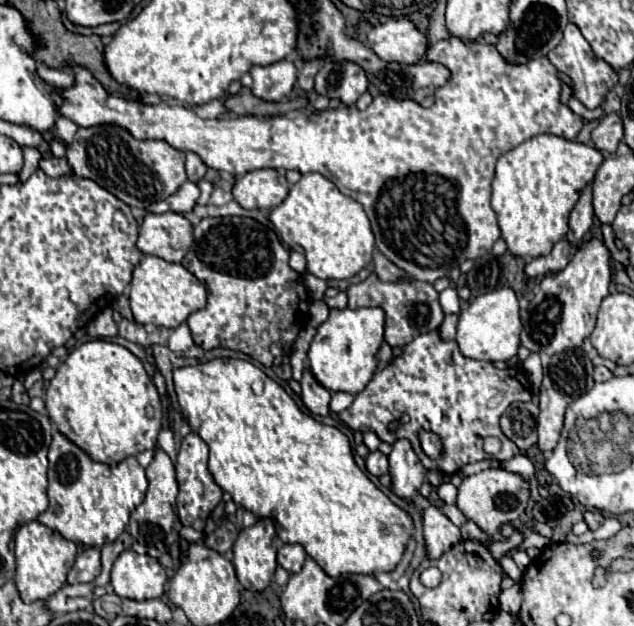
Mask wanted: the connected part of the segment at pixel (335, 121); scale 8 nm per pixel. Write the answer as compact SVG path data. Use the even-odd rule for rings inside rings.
M447 38L447 40L441 40L441 42L437 42L437 44L433 44L433 46L429 46L429 50L427 50L427 54L425 54L425 60L427 62L439 62L439 64L443 64L449 72L451 72L451 76L457 76L457 82L453 82L451 78L449 78L449 82L445 84L445 88L439 88L437 90L437 96L435 96L435 104L431 106L431 108L421 108L417 102L411 102L411 100L393 100L393 98L387 98L387 96L377 96L371 104L369 104L369 108L367 110L363 110L363 112L359 112L355 106L345 106L345 108L337 108L337 110L323 110L323 112L313 112L311 116L305 116L305 118L301 118L301 116L297 116L297 118L287 118L287 116L269 116L269 118L257 118L257 116L239 116L239 118L227 118L227 120L203 120L203 118L199 118L193 110L189 110L187 106L183 106L183 104L171 104L169 100L159 100L157 104L143 104L141 100L127 100L127 98L119 98L119 96L113 96L113 94L109 94L109 92L105 92L105 88L91 76L91 72L87 70L87 68L83 68L83 66L69 66L69 70L73 72L73 76L75 76L75 84L71 86L71 88L57 88L55 92L61 96L61 106L59 106L59 114L61 116L65 116L65 118L69 118L71 122L75 122L77 126L83 126L83 128L91 128L91 126L97 126L97 124L117 124L117 126L121 126L121 128L125 128L127 132L131 132L131 136L133 138L137 138L137 140L165 140L167 144L171 144L175 150L181 150L181 152L195 152L201 160L203 160L203 164L207 166L207 168L213 168L213 170L219 170L219 172L227 172L227 174L233 174L233 176L243 176L245 172L251 172L251 170L257 170L257 168L285 168L285 170L299 170L301 174L309 174L309 172L319 172L321 176L325 176L327 180L333 180L333 182L337 182L337 188L345 194L345 196L349 196L349 198L353 198L353 200L357 200L359 204L363 204L365 206L365 212L367 212L367 218L369 218L369 222L371 222L371 230L373 230L373 234L375 234L375 244L377 244L377 248L395 264L395 266L399 266L401 270L405 270L407 274L411 274L413 278L419 278L419 280L423 280L423 282L435 282L437 278L443 278L443 276L449 276L449 272L451 272L451 268L455 268L455 266L461 266L465 260L469 260L469 258L479 258L479 256L483 256L483 254L487 254L491 248L493 248L493 244L499 240L499 236L501 236L501 232L499 232L499 226L497 226L497 216L495 216L495 212L493 212L493 208L491 208L491 180L493 180L493 174L495 174L495 160L503 154L503 152L507 152L507 150L511 150L511 148L515 148L515 146L519 146L519 144L523 144L525 140L529 140L529 138L533 138L533 136L539 136L539 134L553 134L553 136L559 136L559 138L565 138L565 140L573 140L577 134L579 134L579 130L581 130L581 126L583 126L583 122L581 122L581 118L579 116L575 116L571 110L569 110L569 106L563 106L561 102L559 102L559 94L561 94L561 80L559 80L559 76L557 76L557 70L555 70L555 66L549 62L549 58L547 56L543 56L543 58L537 58L537 60L531 60L531 62L527 62L527 64L509 64L499 52L497 52L497 48L493 46L493 44L487 44L487 42L473 42L471 46L467 46L467 44L463 44L463 42L459 42L459 38Z

